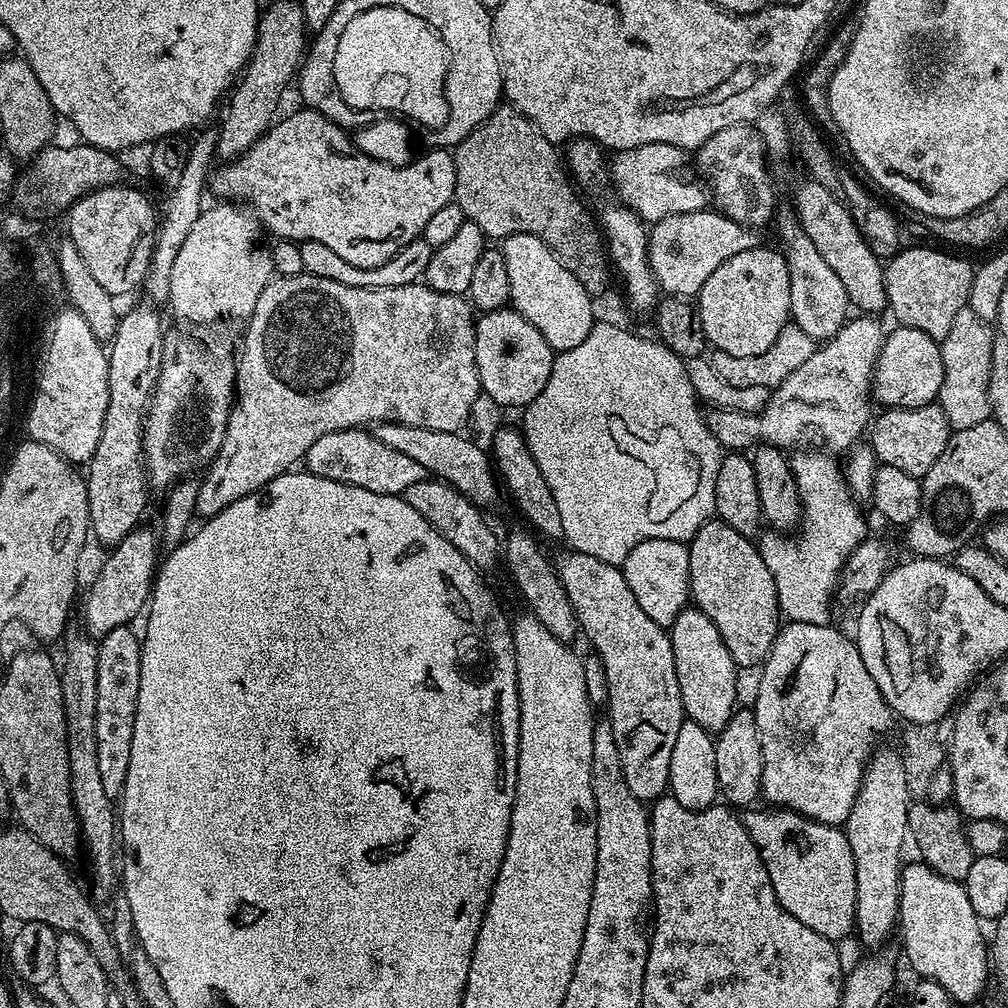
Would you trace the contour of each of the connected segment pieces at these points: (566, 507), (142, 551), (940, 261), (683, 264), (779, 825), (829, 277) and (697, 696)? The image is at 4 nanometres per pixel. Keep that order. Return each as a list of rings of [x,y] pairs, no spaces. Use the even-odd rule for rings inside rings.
[[[604,320],[593,323],[590,334],[579,346],[559,353],[552,361],[552,373],[542,386],[542,394],[534,398],[523,409],[524,425],[522,431],[528,442],[528,449],[538,462],[542,474],[546,478],[546,486],[554,494],[558,506],[562,510],[562,530],[567,547],[573,552],[590,554],[607,564],[623,565],[625,558],[639,543],[647,539],[674,539],[683,542],[691,541],[703,524],[713,519],[716,503],[714,502],[714,482],[718,482],[718,466],[724,460],[725,449],[720,447],[718,438],[708,428],[705,413],[700,413],[701,405],[694,386],[688,377],[688,365],[678,354],[674,354],[659,339],[647,340],[636,332],[627,332],[616,324]]]
[[[137,526],[122,542],[115,544],[88,588],[84,598],[84,624],[88,627],[85,628],[87,635],[93,638],[103,638],[110,630],[131,625],[131,620],[139,612],[141,615],[149,603],[162,549],[161,537],[144,527]]]
[[[913,246],[891,257],[883,269],[887,311],[892,312],[895,323],[922,330],[922,334],[930,334],[930,338],[937,342],[950,334],[950,326],[954,326],[958,310],[966,307],[974,271],[973,261],[963,260],[960,257],[963,255],[948,252]]]
[[[719,210],[674,214],[651,225],[648,233],[648,261],[657,289],[672,298],[699,297],[702,286],[726,258],[742,250],[761,247],[761,233],[734,222]]]
[[[749,811],[743,821],[770,874],[778,902],[802,926],[810,926],[810,930],[826,939],[840,942],[856,923],[856,879],[850,842],[839,827],[817,824],[796,812],[768,811],[772,812]]]
[[[791,207],[775,213],[774,225],[780,235],[779,247],[784,254],[787,273],[790,274],[790,306],[791,321],[798,325],[803,333],[811,336],[812,340],[823,342],[837,333],[847,321],[847,310],[850,310],[847,292],[831,266],[818,254],[814,242],[810,242],[806,230],[802,230],[800,219],[796,217]]]
[[[695,606],[684,607],[670,627],[674,670],[678,674],[678,690],[682,694],[685,717],[702,726],[708,733],[718,734],[730,722],[737,707],[736,675],[738,669],[730,650],[718,634],[718,626],[706,618],[706,614]]]

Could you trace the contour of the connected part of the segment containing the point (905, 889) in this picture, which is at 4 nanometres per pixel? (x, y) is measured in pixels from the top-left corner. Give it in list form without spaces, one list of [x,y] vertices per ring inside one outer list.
[[[905,863],[900,874],[900,914],[898,917],[898,936],[904,939],[902,956],[917,973],[917,977],[938,982],[946,994],[957,1005],[972,1004],[984,992],[984,986],[990,982],[990,948],[986,943],[986,932],[983,932],[982,921],[974,914],[970,898],[959,880],[942,878],[926,863]]]

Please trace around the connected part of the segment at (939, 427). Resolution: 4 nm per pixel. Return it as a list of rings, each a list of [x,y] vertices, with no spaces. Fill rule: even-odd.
[[[936,402],[917,408],[884,408],[881,413],[870,424],[870,447],[877,461],[922,478],[948,445],[950,429],[946,414]]]

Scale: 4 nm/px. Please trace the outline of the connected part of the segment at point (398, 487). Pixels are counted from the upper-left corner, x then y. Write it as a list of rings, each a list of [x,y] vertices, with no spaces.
[[[347,428],[322,434],[322,438],[310,446],[302,464],[318,478],[330,478],[334,482],[362,486],[362,490],[374,490],[374,494],[391,496],[403,496],[410,486],[414,486],[414,482],[422,482],[426,478],[424,468],[414,462],[414,458],[378,442],[375,434],[364,428]]]

